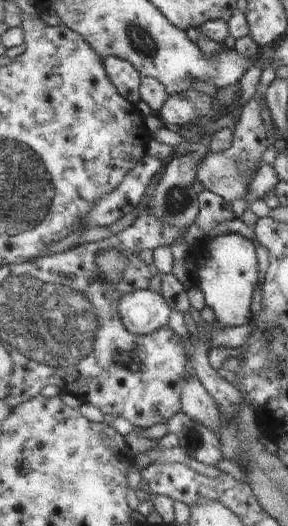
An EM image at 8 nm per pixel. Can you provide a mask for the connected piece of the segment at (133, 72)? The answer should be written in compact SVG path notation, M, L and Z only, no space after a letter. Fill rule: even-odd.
M106 57L104 58L104 63L110 82L114 84L117 91L134 106L138 106L142 100L142 76L138 70L132 66L131 62L120 57Z

